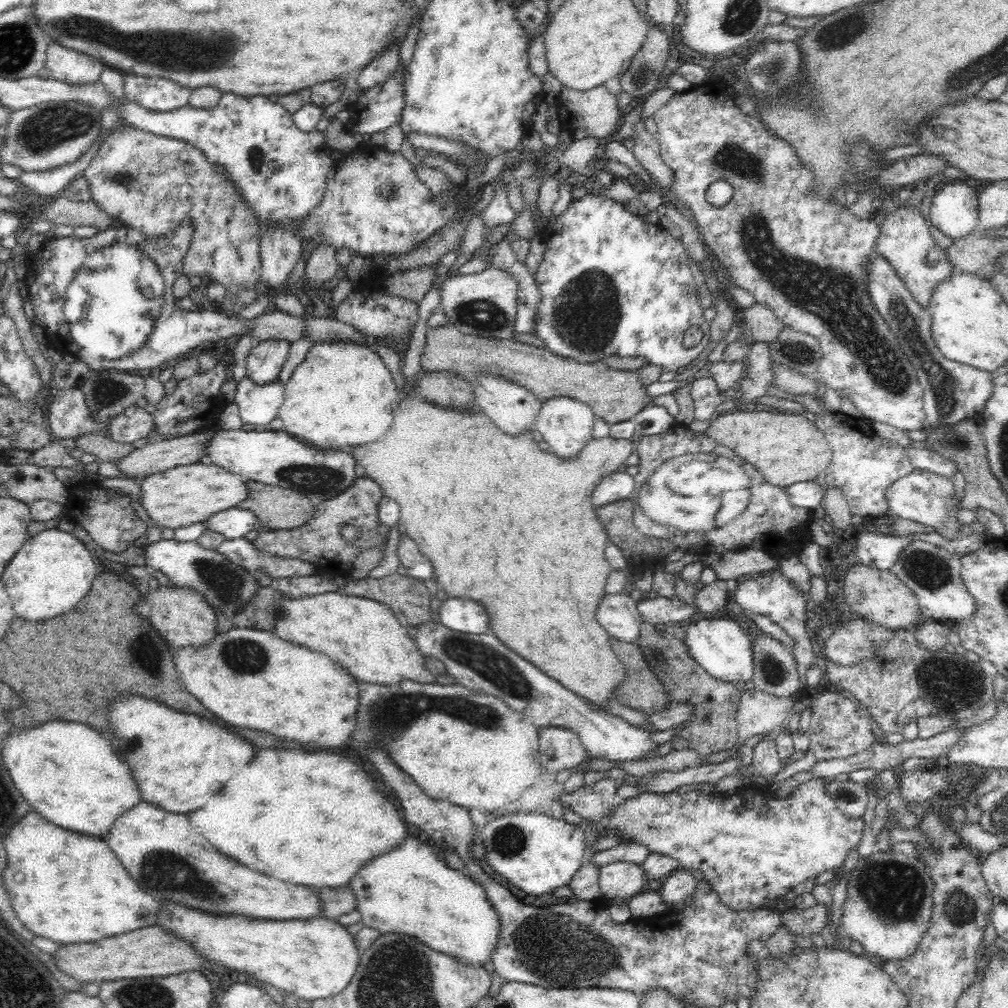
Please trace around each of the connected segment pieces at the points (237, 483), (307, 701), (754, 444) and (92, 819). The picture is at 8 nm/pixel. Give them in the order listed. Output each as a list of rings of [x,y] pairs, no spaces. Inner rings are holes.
[[[206,462],[192,463],[184,466],[177,466],[150,476],[139,481],[141,496],[140,504],[146,510],[149,518],[156,523],[156,526],[162,528],[183,528],[196,523],[206,522],[206,518],[214,516],[221,510],[236,507],[238,502],[246,500],[246,483],[244,479],[237,477],[234,473],[226,471],[216,465],[210,465]]]
[[[233,626],[231,630],[220,635],[217,634],[213,641],[208,645],[202,645],[200,649],[194,647],[186,647],[176,652],[173,658],[176,663],[176,671],[179,678],[186,685],[186,688],[210,710],[214,712],[218,718],[222,718],[224,722],[232,724],[232,726],[246,726],[250,730],[264,730],[270,732],[278,738],[286,738],[286,740],[298,740],[302,744],[312,744],[316,748],[340,748],[348,742],[348,736],[354,732],[356,728],[357,708],[359,705],[359,688],[358,681],[350,675],[350,672],[339,664],[332,662],[324,653],[312,652],[303,646],[295,645],[286,639],[278,637],[274,631],[254,630],[251,628],[240,628]]]
[[[772,409],[730,411],[711,421],[706,433],[718,445],[733,450],[758,469],[766,482],[782,488],[797,482],[813,481],[828,468],[832,458],[825,434],[802,414]]]
[[[54,721],[25,731],[15,730],[2,742],[4,764],[20,794],[30,803],[35,813],[42,815],[48,822],[65,830],[106,840],[118,818],[134,810],[136,804],[143,801],[138,784],[134,782],[130,768],[122,760],[121,754],[116,754],[117,750],[114,750],[110,740],[90,726],[78,722]]]

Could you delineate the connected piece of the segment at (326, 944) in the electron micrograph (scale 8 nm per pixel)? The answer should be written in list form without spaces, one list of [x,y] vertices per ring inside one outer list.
[[[161,901],[158,924],[178,934],[194,946],[206,960],[248,972],[296,998],[311,1002],[340,994],[352,980],[360,964],[355,937],[337,920],[325,917],[308,920],[260,922],[240,916],[220,918],[194,912],[184,906]]]

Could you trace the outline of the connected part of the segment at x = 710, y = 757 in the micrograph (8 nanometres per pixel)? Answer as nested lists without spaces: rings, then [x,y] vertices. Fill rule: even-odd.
[[[758,689],[744,691],[737,706],[738,740],[732,748],[707,754],[705,764],[721,763],[739,752],[744,740],[780,728],[797,709],[799,702],[791,696],[774,696]]]

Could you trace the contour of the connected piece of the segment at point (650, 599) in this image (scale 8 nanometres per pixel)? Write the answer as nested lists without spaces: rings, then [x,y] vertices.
[[[645,595],[637,603],[640,620],[643,623],[681,624],[697,617],[690,606],[683,604],[679,598],[669,600],[659,595]]]

